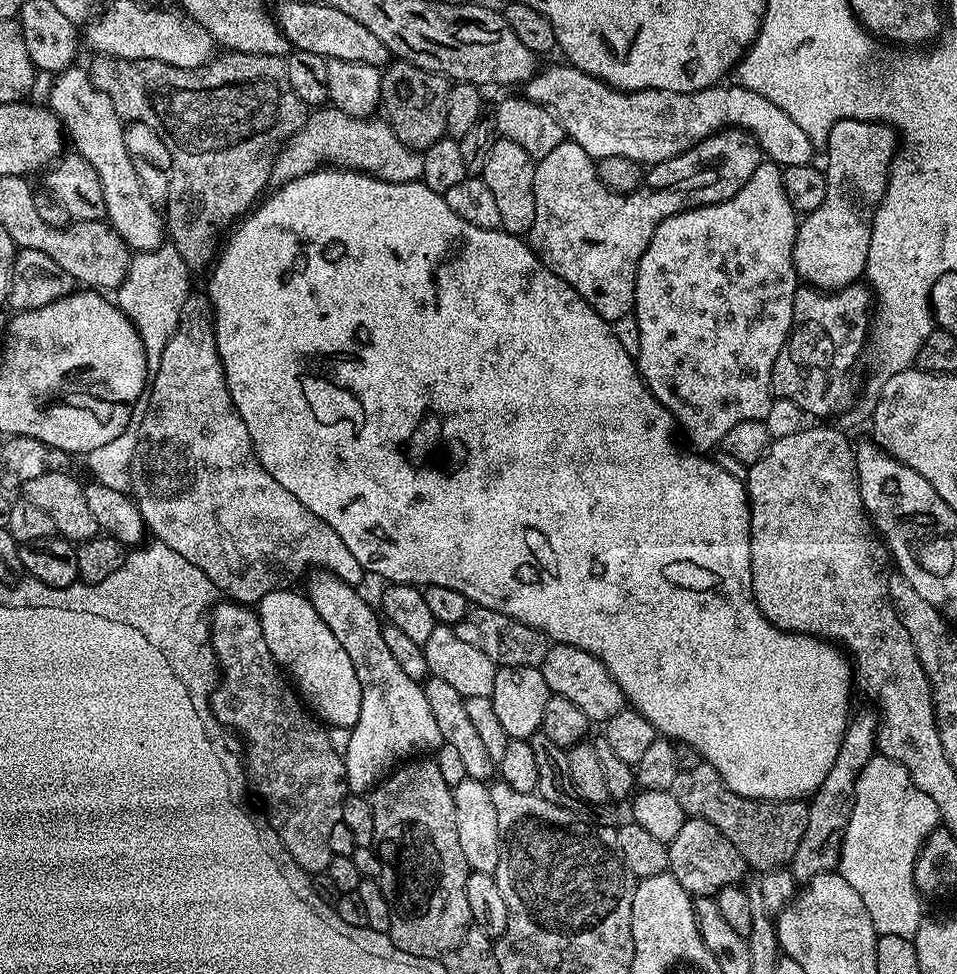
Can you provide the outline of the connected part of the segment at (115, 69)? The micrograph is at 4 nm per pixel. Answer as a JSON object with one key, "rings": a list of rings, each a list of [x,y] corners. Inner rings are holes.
{"rings":[[[230,51],[220,55],[200,68],[179,68],[157,60],[97,55],[90,67],[94,86],[112,99],[121,120],[144,123],[164,143],[173,162],[184,164],[180,168],[181,173],[173,171],[168,182],[166,236],[178,254],[182,254],[190,270],[207,269],[215,261],[218,255],[216,235],[220,231],[223,233],[237,218],[243,217],[257,203],[258,197],[265,191],[264,186],[269,185],[273,153],[248,152],[252,148],[251,140],[268,132],[272,140],[287,141],[306,119],[306,106],[290,87],[290,78],[286,78],[286,66],[281,57]]]}

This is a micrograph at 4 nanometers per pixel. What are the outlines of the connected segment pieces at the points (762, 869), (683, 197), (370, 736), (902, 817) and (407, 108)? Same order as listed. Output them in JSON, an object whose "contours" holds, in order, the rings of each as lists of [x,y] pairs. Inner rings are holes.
{"contours":[[[[703,762],[694,766],[694,770],[681,771],[670,791],[678,798],[685,817],[718,826],[718,830],[734,842],[734,850],[742,854],[745,865],[749,869],[757,868],[760,874],[791,865],[794,850],[798,850],[798,842],[802,842],[802,834],[806,834],[808,806],[804,800],[751,800],[730,790],[722,774]]],[[[722,128],[718,132],[693,144],[682,154],[660,164],[651,165],[650,172],[656,180],[676,180],[665,188],[647,188],[641,186],[632,192],[611,192],[600,180],[600,169],[582,146],[565,138],[546,158],[536,161],[534,170],[534,222],[526,233],[527,243],[531,244],[536,257],[558,278],[562,278],[586,302],[609,322],[623,316],[633,315],[636,307],[636,271],[642,254],[646,254],[646,246],[650,246],[650,238],[657,224],[679,212],[691,208],[702,208],[706,204],[726,202],[726,198],[734,198],[738,190],[758,170],[762,162],[760,147],[756,140],[743,128]]],[[[316,570],[307,577],[307,580],[308,601],[314,606],[314,610],[318,610],[318,618],[322,618],[326,626],[330,626],[330,631],[333,632],[334,638],[338,638],[342,650],[346,650],[346,655],[354,666],[354,674],[358,674],[358,686],[362,686],[362,714],[358,714],[358,722],[347,733],[348,749],[345,747],[342,755],[346,766],[349,793],[364,794],[375,789],[382,779],[382,774],[387,773],[393,766],[409,758],[419,757],[421,754],[435,753],[436,749],[444,743],[442,730],[438,730],[438,721],[430,711],[430,702],[426,702],[421,681],[410,678],[410,674],[406,674],[406,670],[402,670],[402,666],[398,666],[396,659],[390,655],[377,609],[375,607],[372,609],[356,593],[359,591],[353,585],[347,584],[333,572]]],[[[879,754],[873,756],[856,783],[854,810],[840,843],[838,871],[862,898],[877,934],[912,938],[920,929],[922,897],[914,882],[914,862],[924,839],[939,824],[934,798],[914,786],[906,766]]],[[[396,60],[383,69],[380,81],[383,115],[394,134],[406,142],[406,146],[423,150],[434,146],[434,142],[446,135],[446,98],[450,87],[447,76],[439,76],[436,72],[422,70],[404,60]]]]}

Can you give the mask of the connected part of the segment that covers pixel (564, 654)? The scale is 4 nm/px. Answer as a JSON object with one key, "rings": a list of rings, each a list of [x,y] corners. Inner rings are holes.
{"rings":[[[553,643],[539,669],[542,678],[546,678],[549,693],[574,702],[574,706],[578,706],[578,710],[586,714],[589,722],[603,722],[614,718],[614,714],[618,714],[626,706],[624,692],[610,670],[606,670],[598,657],[586,650],[578,650],[578,646]]]}

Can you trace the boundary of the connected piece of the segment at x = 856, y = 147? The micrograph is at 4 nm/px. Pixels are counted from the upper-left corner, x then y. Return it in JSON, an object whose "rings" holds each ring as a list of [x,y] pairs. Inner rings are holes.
{"rings":[[[843,120],[838,122],[835,131],[840,132],[840,173],[834,175],[828,182],[828,193],[822,202],[822,206],[818,206],[818,210],[807,213],[799,221],[796,230],[796,241],[794,242],[794,250],[792,251],[792,261],[796,267],[796,275],[805,285],[818,288],[821,290],[835,290],[844,288],[847,284],[857,283],[867,273],[868,270],[868,251],[870,250],[870,238],[872,237],[872,214],[876,211],[876,207],[882,202],[884,191],[888,185],[888,171],[892,168],[893,159],[898,151],[898,133],[895,128],[891,128],[888,124],[879,124],[876,120]]]}

